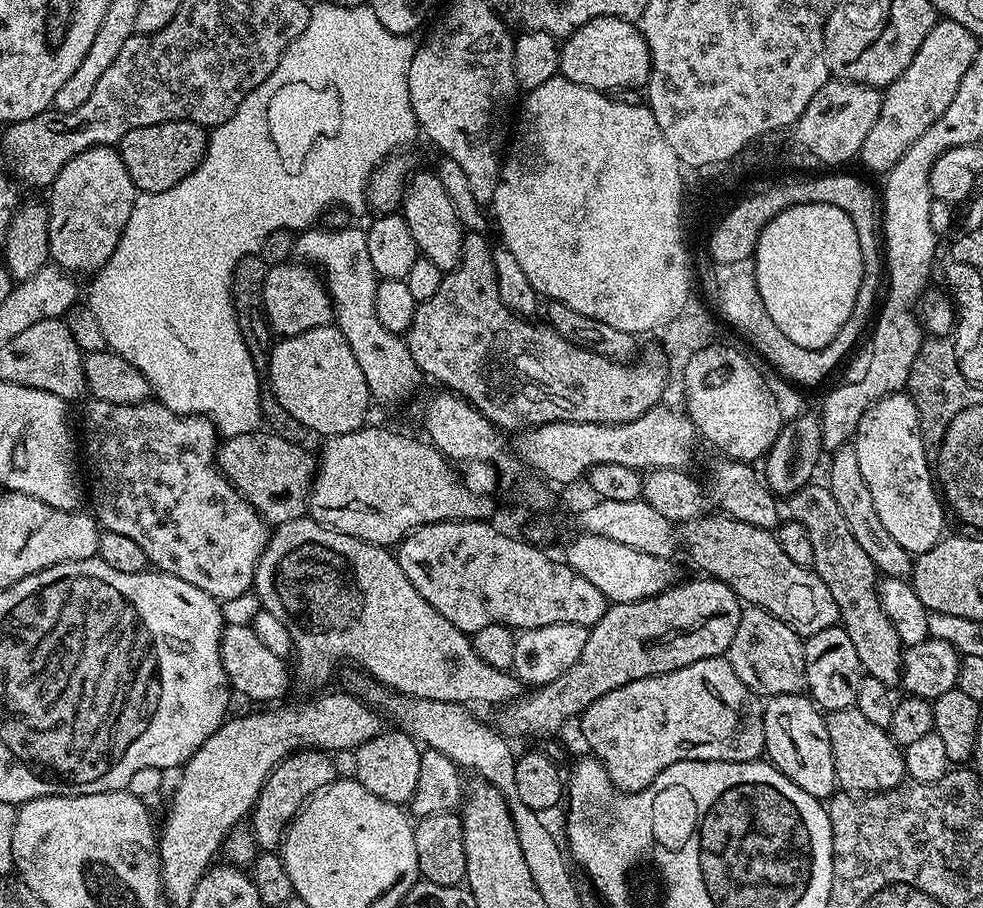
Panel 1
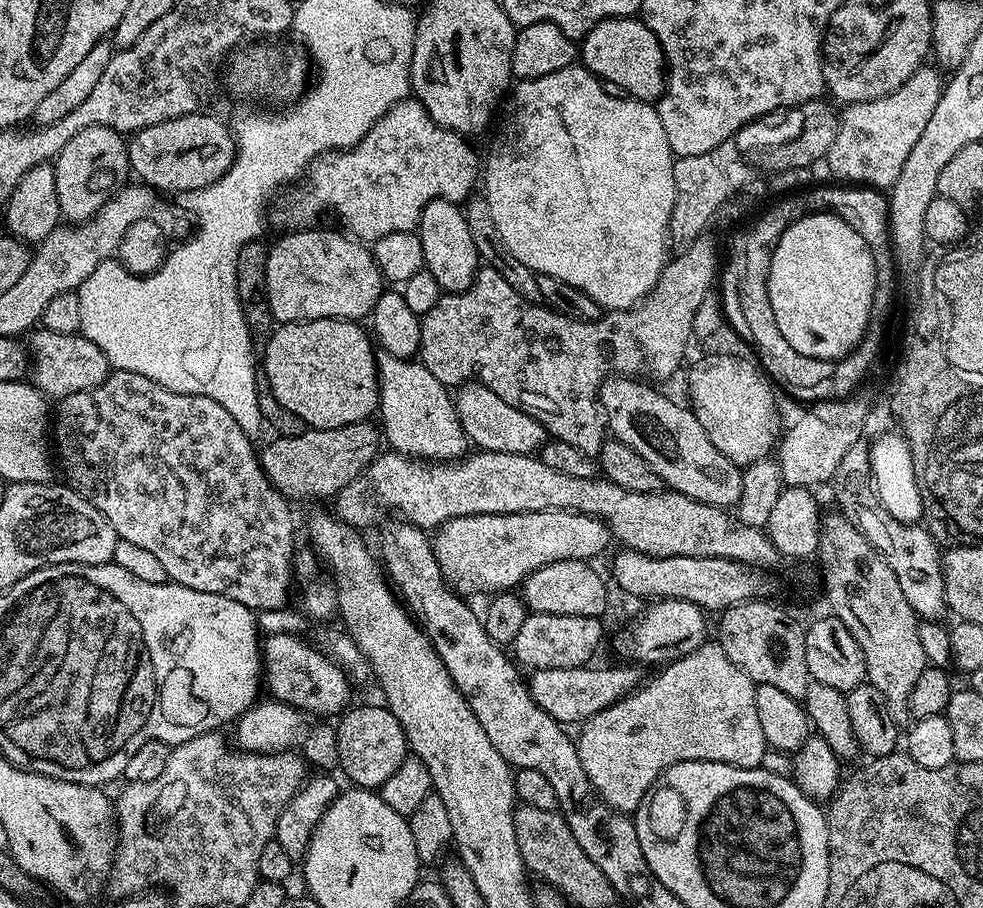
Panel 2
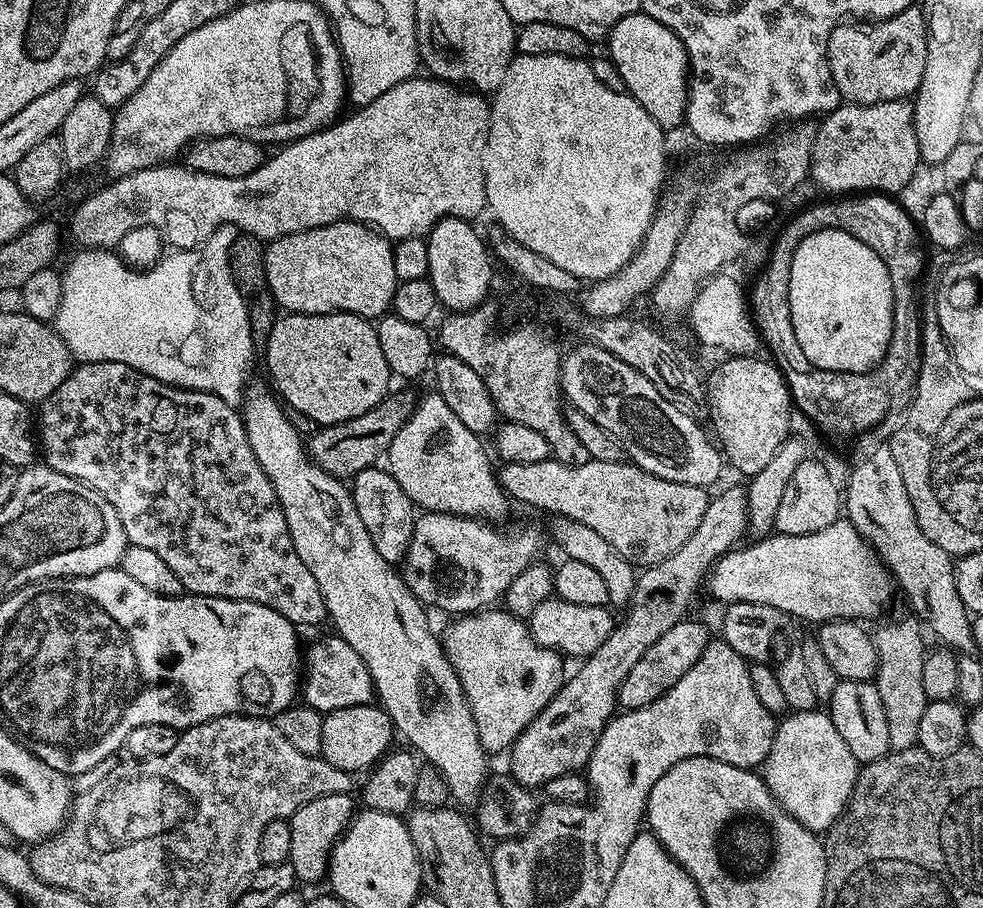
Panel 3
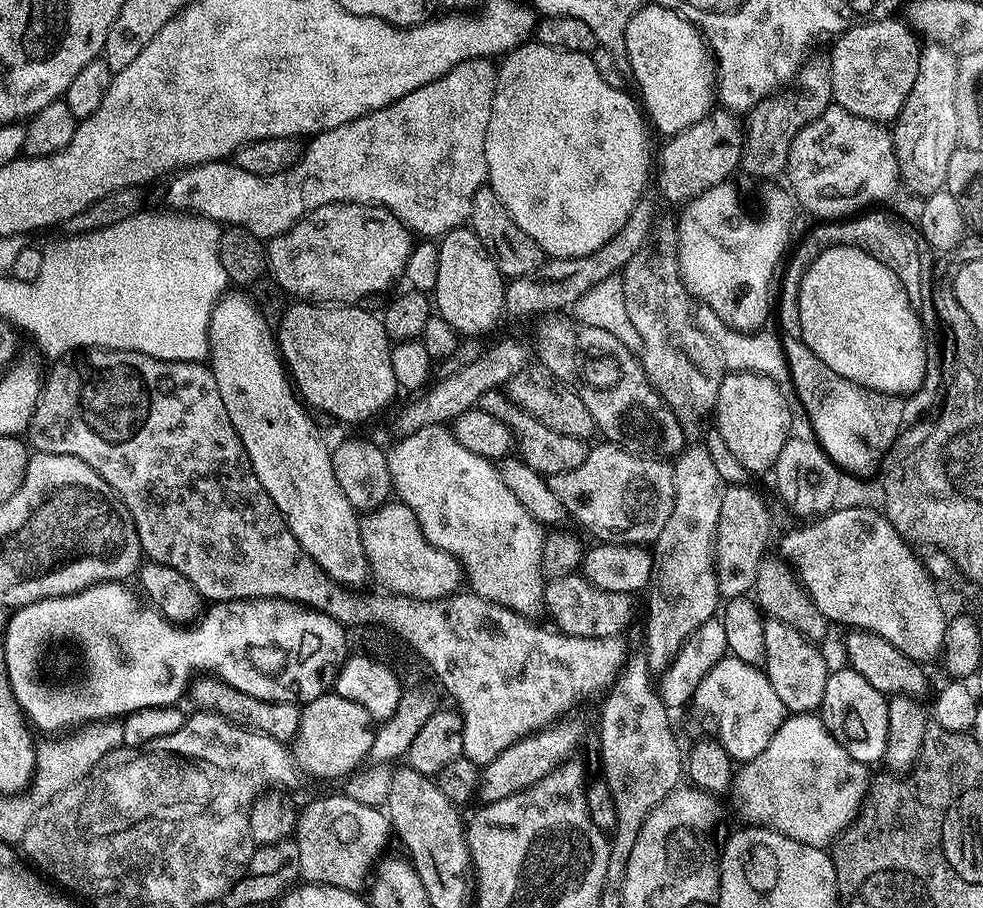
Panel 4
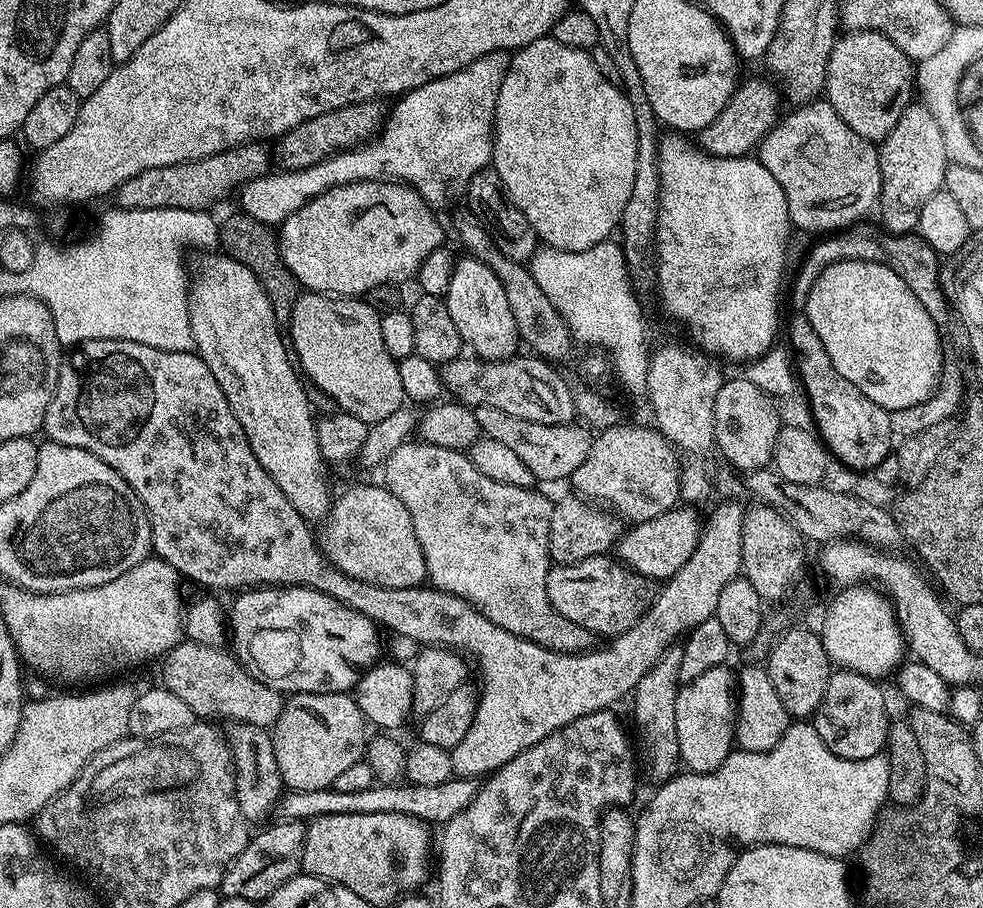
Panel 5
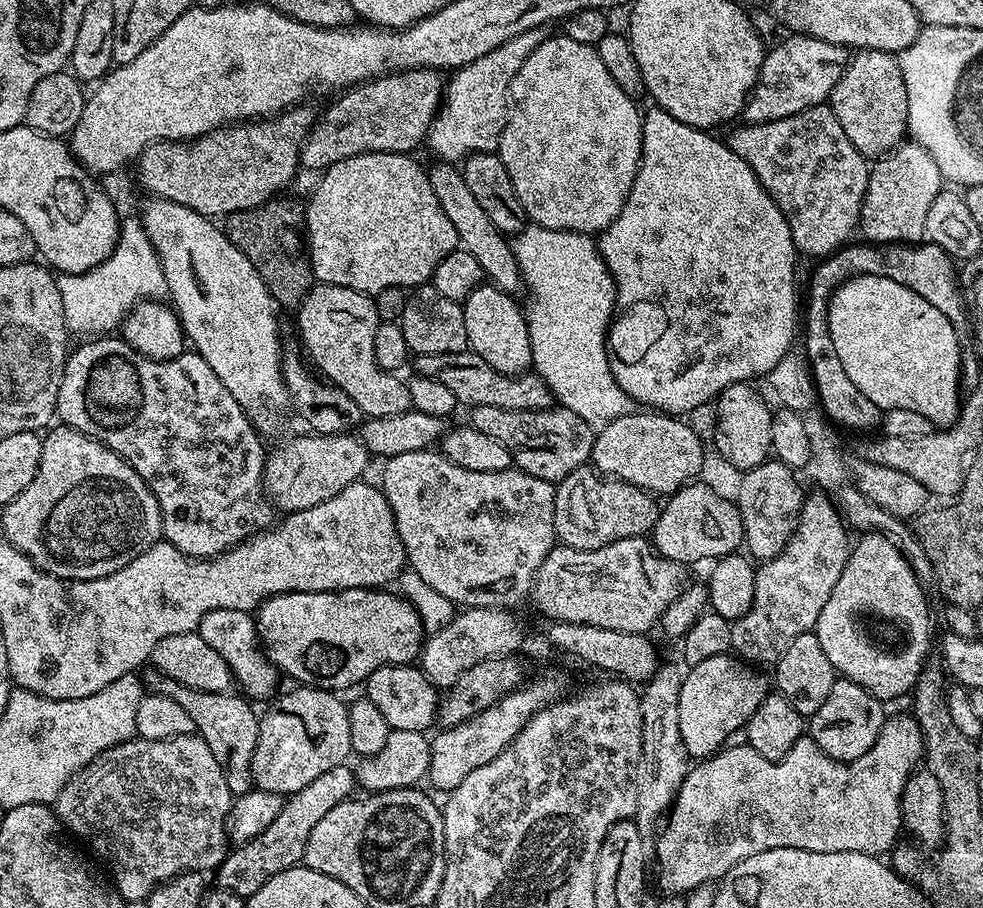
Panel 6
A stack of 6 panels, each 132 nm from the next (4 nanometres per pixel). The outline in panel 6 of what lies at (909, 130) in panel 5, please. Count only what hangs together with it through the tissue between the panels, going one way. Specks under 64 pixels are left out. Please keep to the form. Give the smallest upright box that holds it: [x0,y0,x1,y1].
[858,142,942,244]

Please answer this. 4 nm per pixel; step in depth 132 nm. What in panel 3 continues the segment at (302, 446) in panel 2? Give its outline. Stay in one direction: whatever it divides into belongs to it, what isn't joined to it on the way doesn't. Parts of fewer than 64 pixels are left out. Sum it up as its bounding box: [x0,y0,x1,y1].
[306,392,418,478]

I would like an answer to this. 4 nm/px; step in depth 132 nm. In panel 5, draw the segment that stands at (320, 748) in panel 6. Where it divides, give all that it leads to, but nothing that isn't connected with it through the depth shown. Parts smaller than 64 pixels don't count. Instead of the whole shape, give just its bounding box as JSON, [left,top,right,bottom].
[270,692,370,791]

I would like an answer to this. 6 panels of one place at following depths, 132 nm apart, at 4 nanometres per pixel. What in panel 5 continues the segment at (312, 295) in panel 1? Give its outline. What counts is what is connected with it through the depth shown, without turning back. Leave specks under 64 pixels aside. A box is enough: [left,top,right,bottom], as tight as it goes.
[279,180,445,298]

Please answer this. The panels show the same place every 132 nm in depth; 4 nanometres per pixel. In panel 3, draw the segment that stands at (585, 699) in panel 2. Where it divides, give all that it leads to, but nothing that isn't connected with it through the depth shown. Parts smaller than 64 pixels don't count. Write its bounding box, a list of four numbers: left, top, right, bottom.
[616,618,710,710]

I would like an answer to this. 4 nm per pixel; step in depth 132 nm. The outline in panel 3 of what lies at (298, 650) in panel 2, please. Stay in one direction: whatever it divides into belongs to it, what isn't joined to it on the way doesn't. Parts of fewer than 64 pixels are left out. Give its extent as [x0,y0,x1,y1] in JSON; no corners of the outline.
[302,634,376,714]

